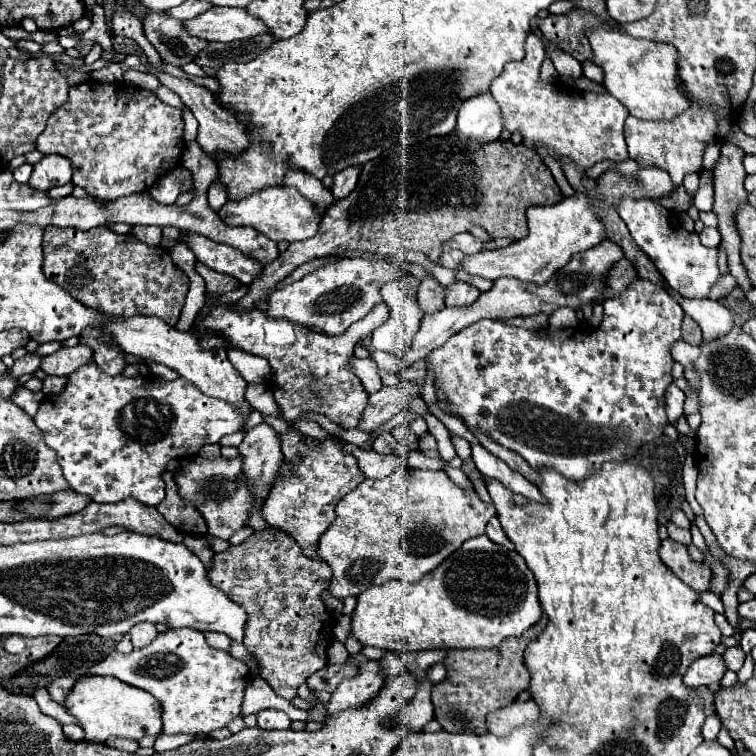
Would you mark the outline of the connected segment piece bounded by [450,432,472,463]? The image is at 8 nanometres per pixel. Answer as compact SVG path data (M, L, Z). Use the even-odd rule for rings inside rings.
M450 432L451 441L455 447L456 454L461 458L463 463L472 460L471 458L471 445L464 438L461 438Z

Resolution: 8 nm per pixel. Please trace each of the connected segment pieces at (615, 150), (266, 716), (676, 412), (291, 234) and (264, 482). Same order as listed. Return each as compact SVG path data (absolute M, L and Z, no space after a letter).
M537 17L531 21L531 31L525 41L529 43L529 53L525 53L521 61L507 63L503 73L491 83L491 95L497 99L503 113L503 127L511 133L521 131L527 147L535 149L535 143L541 141L553 159L569 157L583 169L589 169L603 159L611 159L615 163L625 161L629 155L623 137L623 123L629 111L613 95L563 91L555 85L539 81L545 47L541 37L533 35L537 21Z
M267 709L257 715L257 725L261 729L288 729L291 725L291 719L283 711Z
M669 385L665 391L665 407L671 425L675 425L675 421L683 415L683 401L685 401L685 393L679 387Z
M273 187L265 189L265 193L253 193L253 197L245 197L241 201L227 201L219 217L227 225L249 225L259 233L267 235L271 241L301 241L309 239L319 231L319 223L325 215L325 209L319 211L309 199L305 199L295 187Z
M261 423L257 427L253 427L251 431L245 433L241 445L237 447L239 449L239 455L243 459L243 473L247 477L247 481L251 483L251 489L253 489L253 497L255 497L255 503L253 503L253 509L249 513L249 519L247 519L247 527L251 527L253 531L265 531L265 529L273 529L261 515L261 507L269 495L269 487L273 483L273 477L277 475L279 471L279 465L283 461L283 453L281 453L281 445L277 441L277 431L273 431L269 425Z

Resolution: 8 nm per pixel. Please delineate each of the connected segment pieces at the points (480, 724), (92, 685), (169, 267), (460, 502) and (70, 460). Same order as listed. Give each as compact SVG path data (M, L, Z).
M509 637L501 641L499 647L487 649L487 651L447 651L445 665L447 665L447 677L445 681L437 683L431 691L431 703L435 707L435 719L441 723L443 729L447 731L463 731L463 725L453 721L449 711L457 709L463 713L473 729L477 733L487 733L485 727L485 715L507 707L509 703L515 701L515 697L529 687L529 671L523 665L523 651L529 645L529 637Z
M83 677L77 681L65 701L65 709L75 715L85 731L85 741L105 743L109 737L141 739L145 735L159 735L163 731L159 701L141 689L133 689L113 677Z
M49 225L43 235L43 273L69 295L105 317L159 317L167 325L179 321L189 291L189 277L171 261L169 249L149 247L135 235L119 235L107 227L89 231Z
M401 467L385 479L367 479L353 493L345 495L335 507L335 521L319 541L319 553L333 569L329 591L335 597L349 597L367 591L373 585L383 585L391 579L417 583L431 573L443 559L457 551L467 539L483 535L485 525L497 515L491 503L479 499L475 491L465 491L455 485L445 471L421 471Z
M89 361L69 375L59 395L43 399L35 423L43 431L45 443L57 451L59 465L73 491L91 497L95 503L117 503L133 497L143 505L157 507L165 497L163 473L167 471L167 463L177 457L195 457L203 445L217 443L221 437L241 431L243 419L229 401L207 397L183 377L175 381L163 381L153 375L111 377L95 361Z

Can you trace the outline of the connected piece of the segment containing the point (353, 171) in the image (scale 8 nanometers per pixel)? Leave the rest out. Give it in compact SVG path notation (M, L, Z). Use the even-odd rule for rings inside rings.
M349 167L341 173L337 173L337 177L333 179L333 197L335 199L341 199L341 197L347 197L355 185L357 185L357 179L359 179L359 173L361 173L361 167Z

